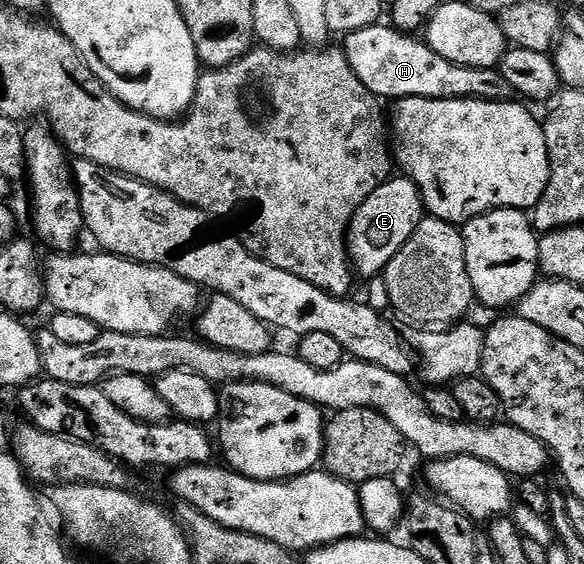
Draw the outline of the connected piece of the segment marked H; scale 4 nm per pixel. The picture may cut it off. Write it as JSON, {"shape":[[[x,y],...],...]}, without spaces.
{"shape":[[[392,25],[355,29],[355,33],[344,36],[343,50],[351,69],[355,69],[355,77],[359,77],[359,81],[363,81],[363,85],[367,85],[367,89],[371,89],[371,93],[382,101],[396,101],[411,97],[509,101],[515,95],[500,70],[484,71],[474,67],[455,65],[439,57],[439,53],[431,50],[420,38],[399,31]]]}

